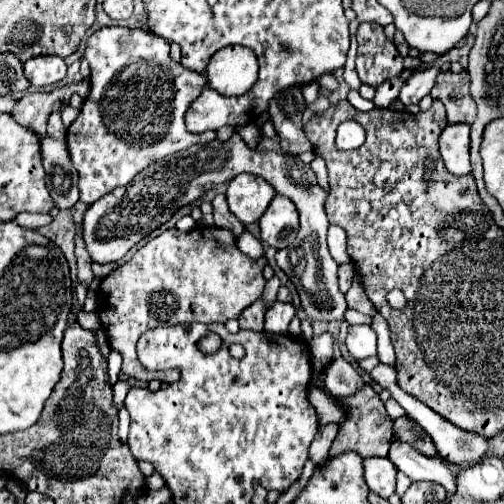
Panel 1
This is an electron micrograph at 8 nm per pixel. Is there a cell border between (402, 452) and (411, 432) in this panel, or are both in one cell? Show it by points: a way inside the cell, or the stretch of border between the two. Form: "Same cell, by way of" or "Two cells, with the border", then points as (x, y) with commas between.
Two cells, with the border (394, 438), (410, 443), (415, 449), (417, 449), (417, 451), (419, 451), (419, 453), (422, 453), (427, 457), (436, 458)

